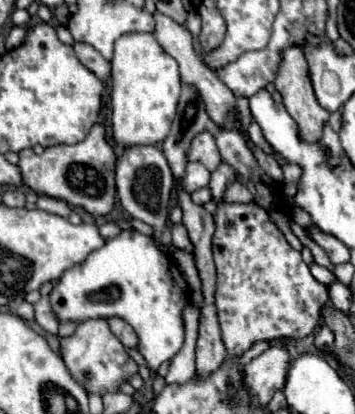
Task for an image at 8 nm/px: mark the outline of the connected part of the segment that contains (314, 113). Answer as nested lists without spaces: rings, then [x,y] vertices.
[[[290,46],[290,48],[282,50],[280,56],[282,56],[282,60],[280,60],[280,66],[278,66],[274,86],[282,94],[282,100],[284,100],[284,106],[288,110],[288,114],[298,122],[302,138],[308,140],[308,142],[316,142],[316,140],[320,140],[322,124],[328,120],[330,114],[316,100],[316,94],[314,94],[312,82],[310,82],[310,74],[308,74],[308,62],[304,58],[302,48],[300,46]]]

